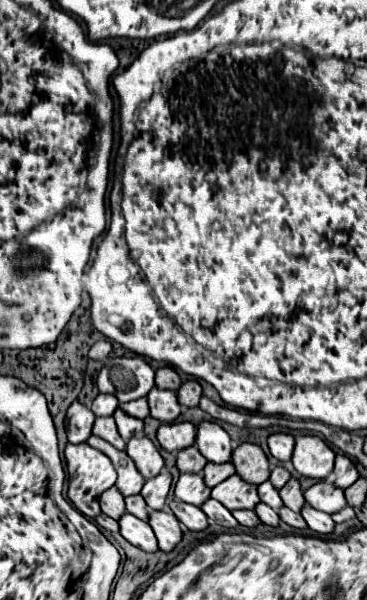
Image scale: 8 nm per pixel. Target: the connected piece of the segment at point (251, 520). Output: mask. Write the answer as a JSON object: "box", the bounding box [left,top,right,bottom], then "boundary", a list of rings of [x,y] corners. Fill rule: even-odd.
{"box":[233,509,259,527],"boundary":[[[237,509],[237,511],[233,513],[233,517],[235,517],[241,525],[245,525],[245,527],[253,527],[253,525],[259,523],[257,515],[255,515],[253,511],[247,511],[247,509]]]}

